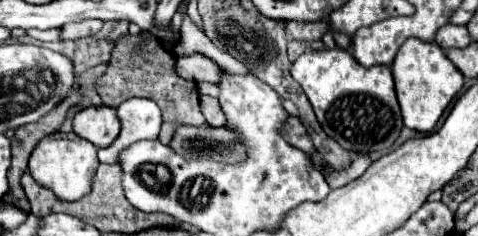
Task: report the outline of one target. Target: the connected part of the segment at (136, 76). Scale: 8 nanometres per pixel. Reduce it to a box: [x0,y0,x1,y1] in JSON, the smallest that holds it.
[97,35,209,143]

